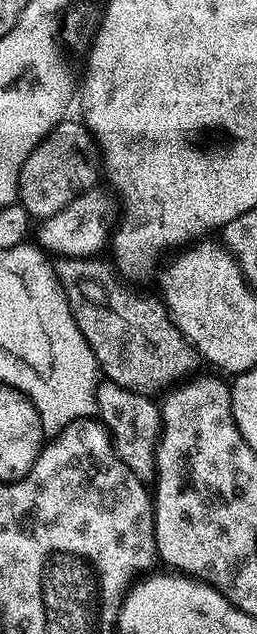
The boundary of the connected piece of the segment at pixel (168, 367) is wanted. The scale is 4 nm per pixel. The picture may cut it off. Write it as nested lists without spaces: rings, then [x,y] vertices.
[[[100,257],[57,258],[54,266],[68,298],[70,313],[74,313],[74,321],[82,329],[82,337],[90,345],[103,378],[122,385],[122,389],[149,397],[191,380],[202,360],[188,338],[177,329],[168,308],[159,298],[147,299],[123,287],[126,285],[121,278],[102,260]]]

